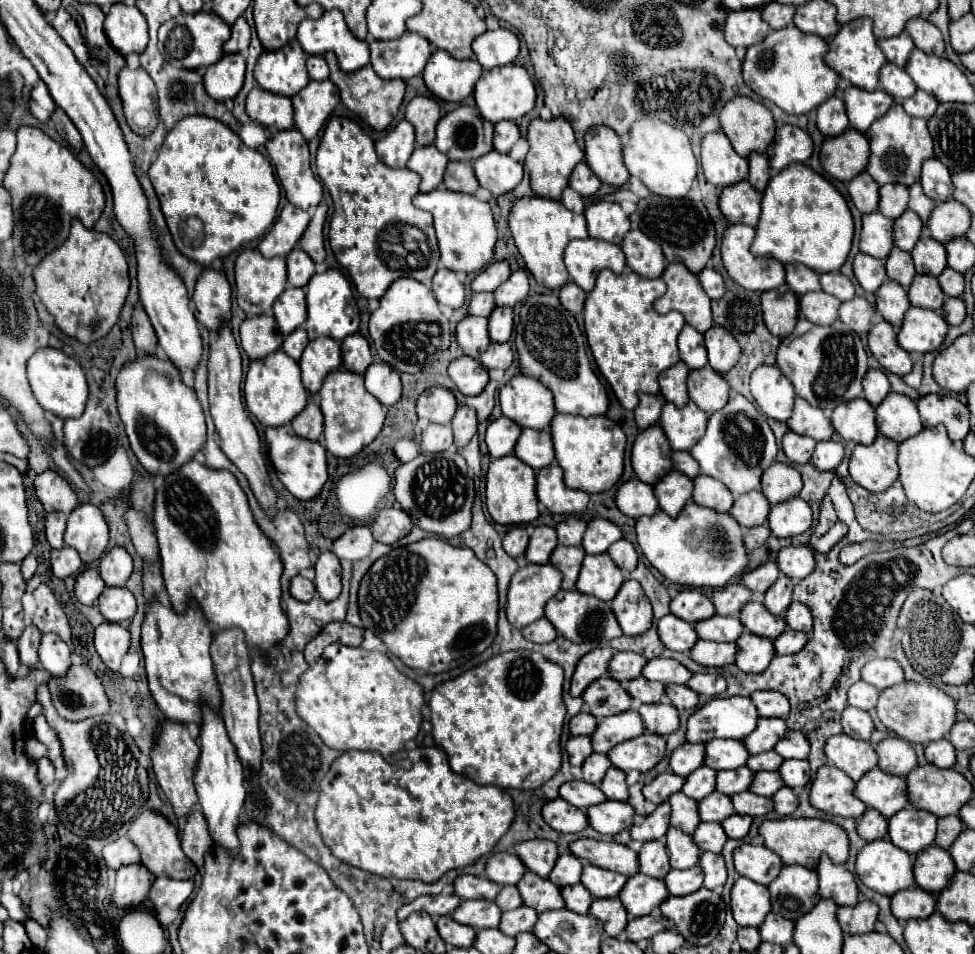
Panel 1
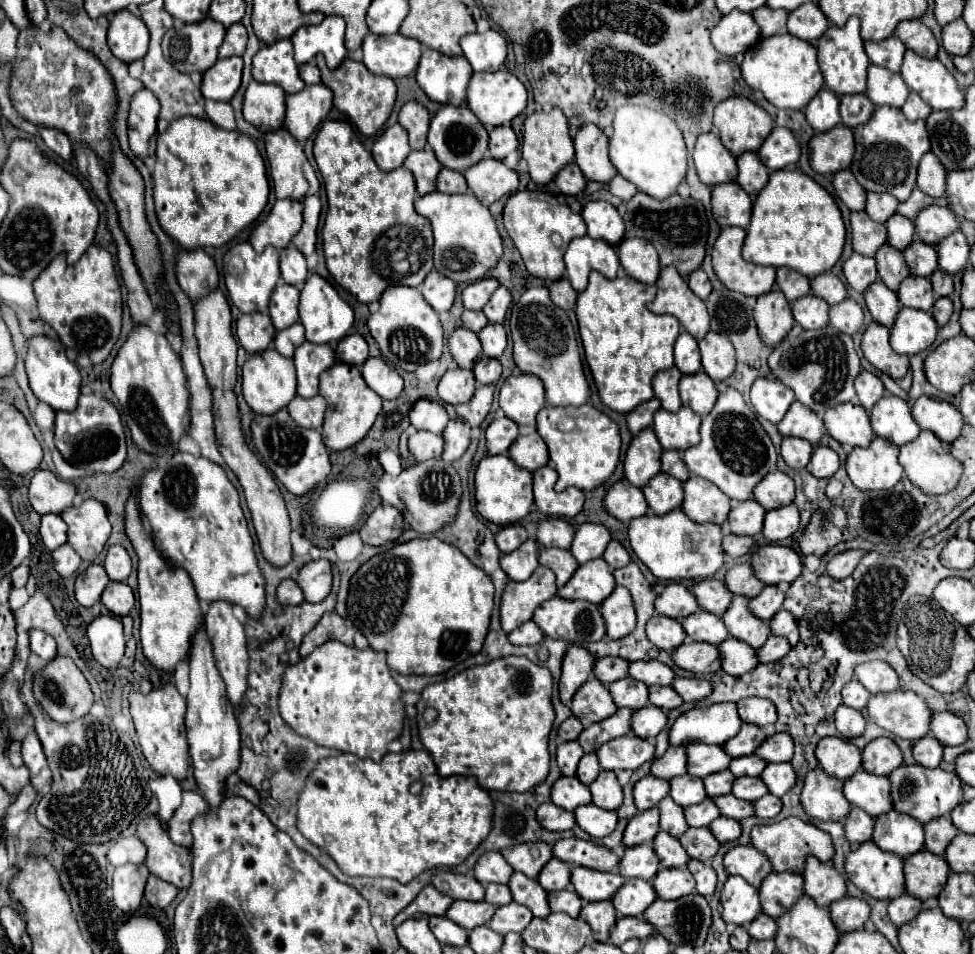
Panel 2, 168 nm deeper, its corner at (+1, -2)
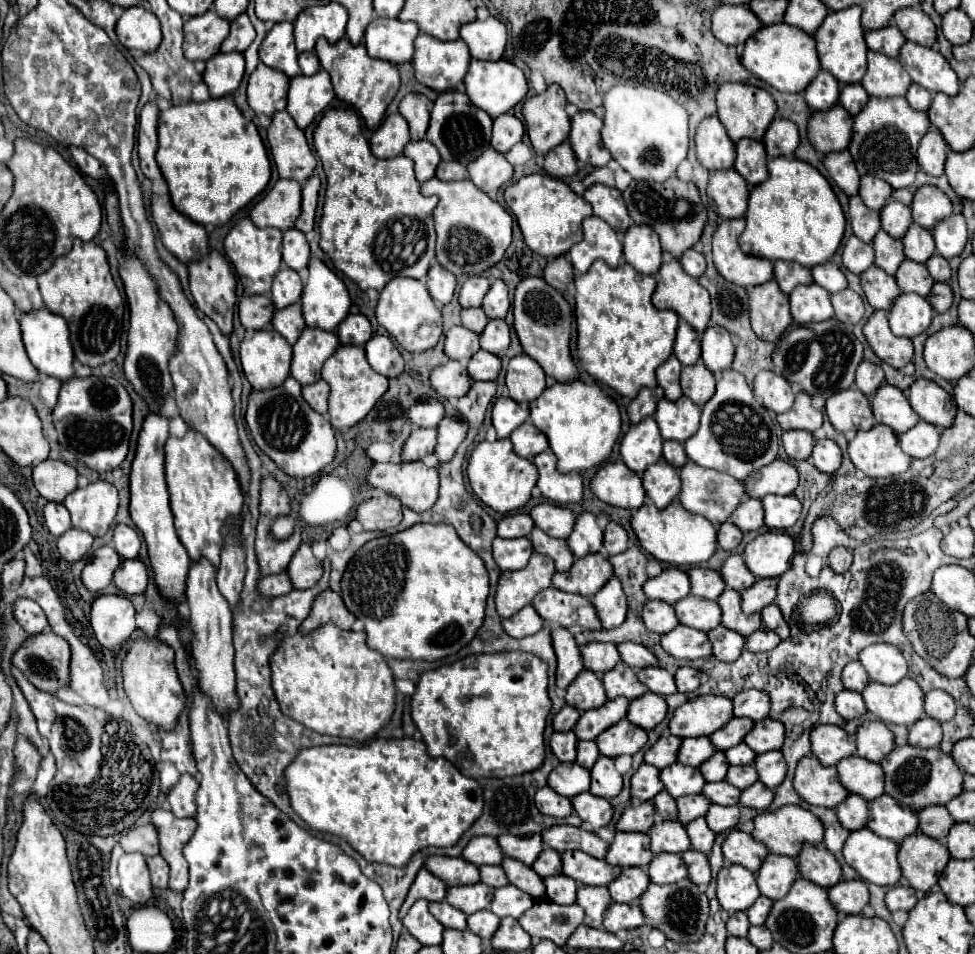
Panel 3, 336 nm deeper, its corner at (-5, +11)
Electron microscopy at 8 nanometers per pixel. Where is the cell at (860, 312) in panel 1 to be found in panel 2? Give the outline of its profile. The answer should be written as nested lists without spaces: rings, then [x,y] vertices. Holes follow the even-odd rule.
[[[844,299],[830,307],[830,323],[836,329],[844,331],[846,335],[858,333],[858,329],[862,327],[862,321],[864,321],[864,313],[854,299]]]

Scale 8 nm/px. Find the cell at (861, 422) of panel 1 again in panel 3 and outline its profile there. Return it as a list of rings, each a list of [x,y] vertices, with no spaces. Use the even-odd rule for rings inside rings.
[[[840,390],[826,400],[826,414],[832,426],[844,430],[870,430],[874,426],[874,414],[868,398],[860,390]]]

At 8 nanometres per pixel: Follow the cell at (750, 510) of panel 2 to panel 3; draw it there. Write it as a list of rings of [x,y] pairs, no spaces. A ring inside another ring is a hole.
[[[744,498],[738,508],[734,510],[734,514],[730,516],[732,522],[742,530],[760,530],[764,526],[764,510],[762,510],[762,500],[756,498]]]

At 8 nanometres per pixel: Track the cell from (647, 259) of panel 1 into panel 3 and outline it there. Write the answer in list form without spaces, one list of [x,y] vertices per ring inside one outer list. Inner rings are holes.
[[[630,226],[624,236],[624,258],[642,274],[656,274],[662,264],[658,234],[648,226]]]

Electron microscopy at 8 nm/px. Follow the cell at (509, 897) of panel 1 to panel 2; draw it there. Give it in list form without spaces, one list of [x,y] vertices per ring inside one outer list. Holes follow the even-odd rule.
[[[488,883],[486,885],[486,897],[488,903],[492,905],[506,905],[512,901],[512,893],[508,891],[508,885],[496,885],[496,883]]]

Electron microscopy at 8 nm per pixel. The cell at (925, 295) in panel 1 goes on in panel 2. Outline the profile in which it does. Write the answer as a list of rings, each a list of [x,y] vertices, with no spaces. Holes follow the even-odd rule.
[[[908,275],[898,289],[900,295],[900,303],[904,307],[912,307],[912,309],[922,309],[922,311],[930,311],[936,297],[932,291],[932,285],[928,283],[926,277],[916,277],[916,275]]]

